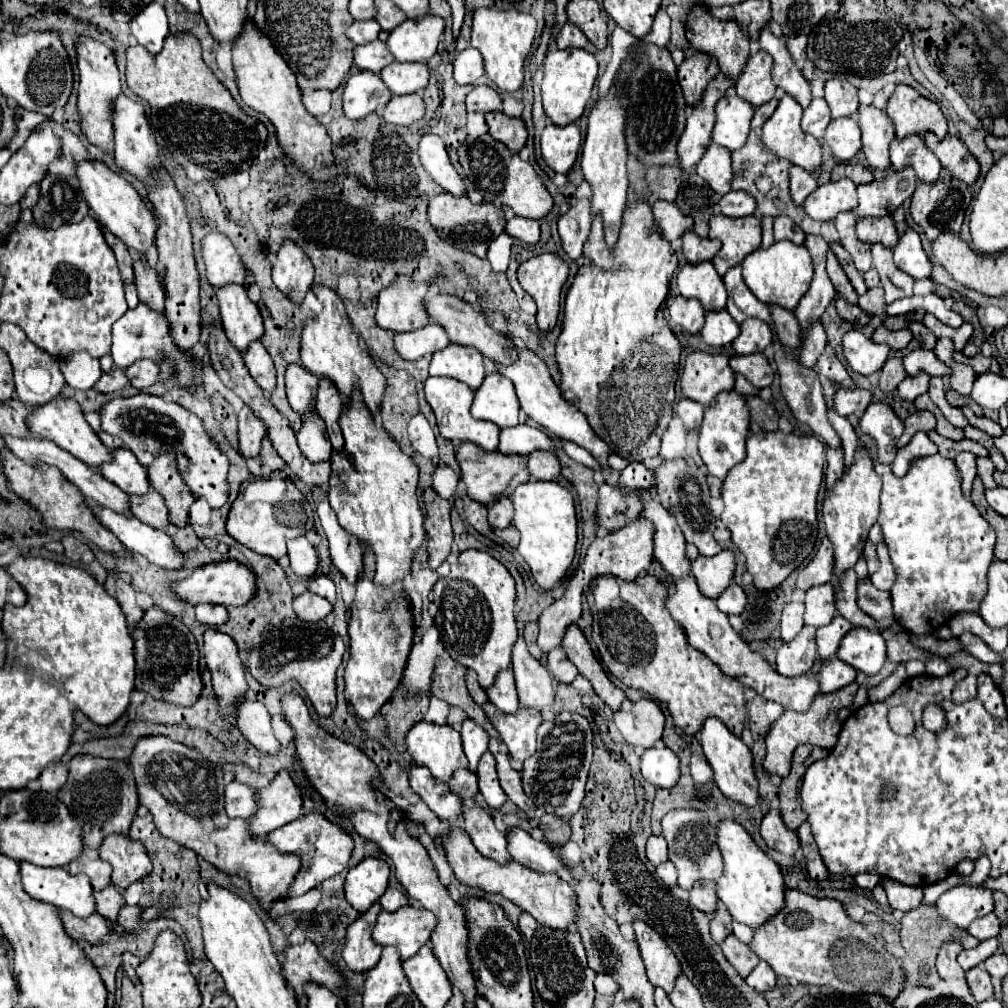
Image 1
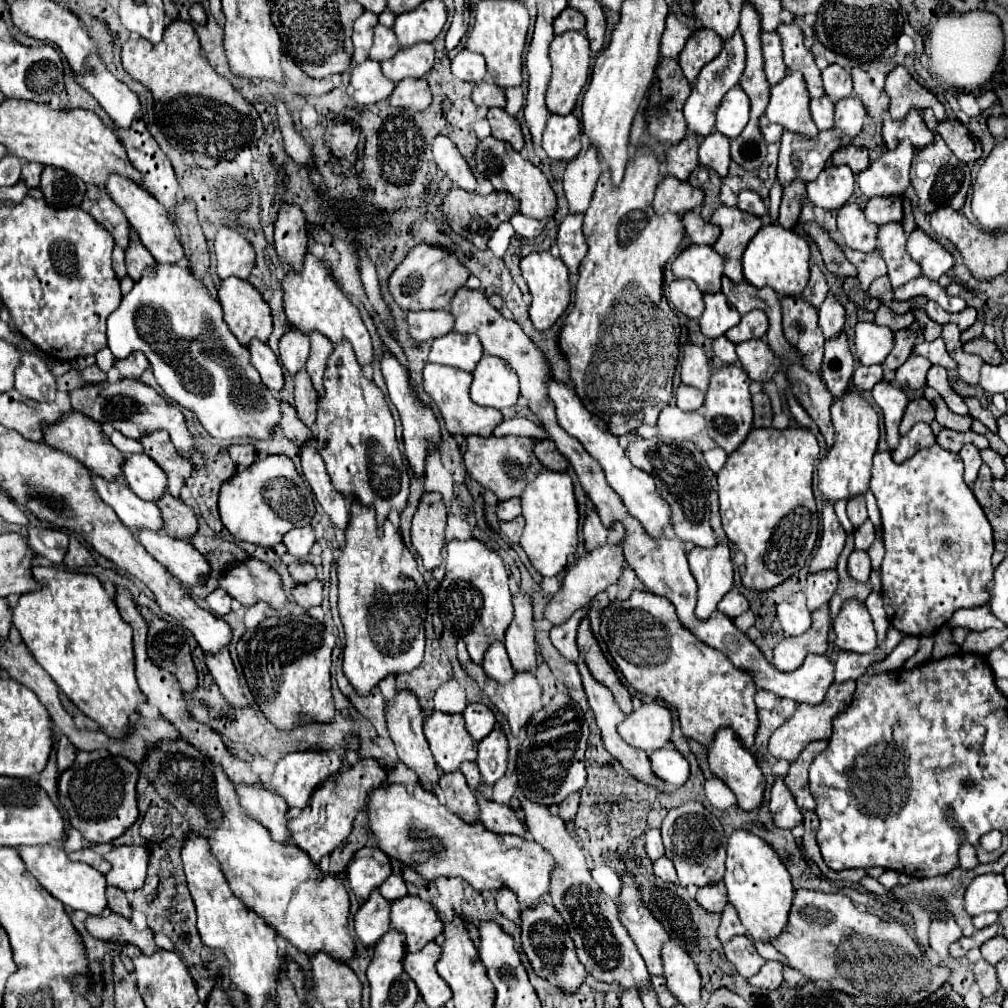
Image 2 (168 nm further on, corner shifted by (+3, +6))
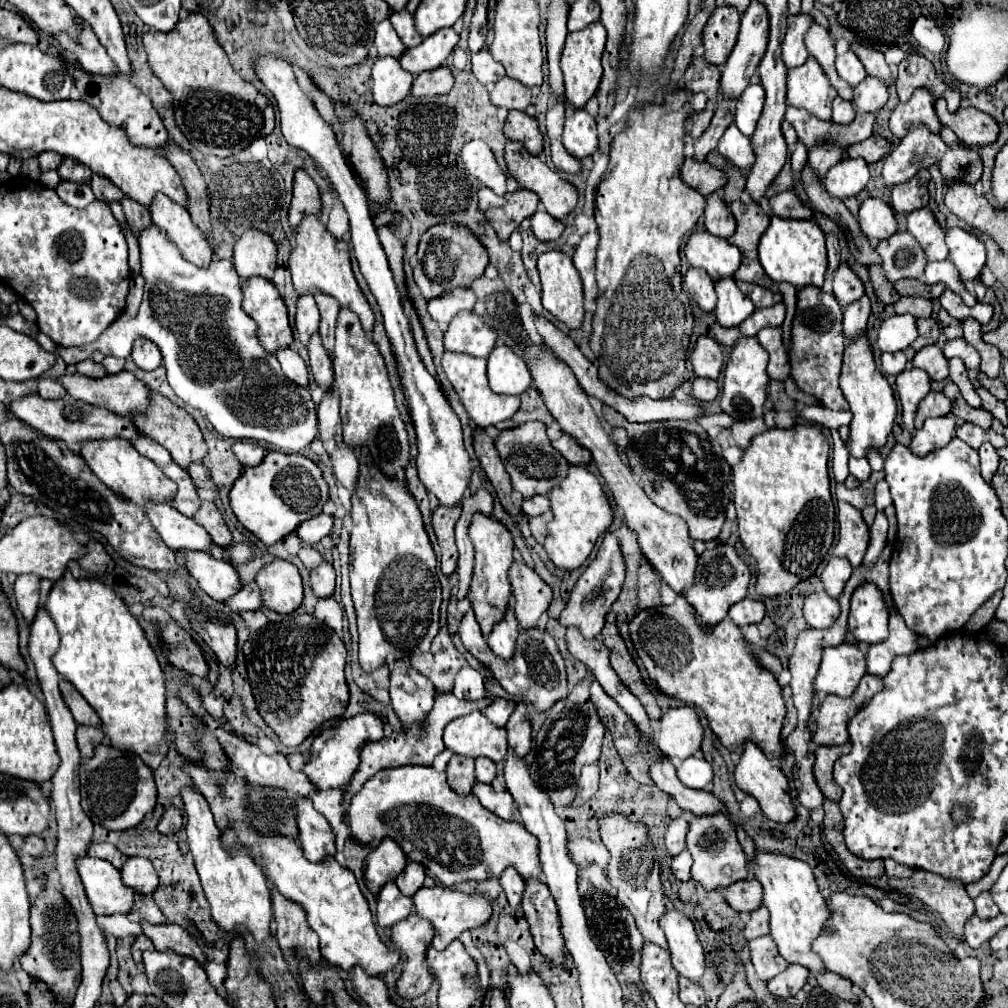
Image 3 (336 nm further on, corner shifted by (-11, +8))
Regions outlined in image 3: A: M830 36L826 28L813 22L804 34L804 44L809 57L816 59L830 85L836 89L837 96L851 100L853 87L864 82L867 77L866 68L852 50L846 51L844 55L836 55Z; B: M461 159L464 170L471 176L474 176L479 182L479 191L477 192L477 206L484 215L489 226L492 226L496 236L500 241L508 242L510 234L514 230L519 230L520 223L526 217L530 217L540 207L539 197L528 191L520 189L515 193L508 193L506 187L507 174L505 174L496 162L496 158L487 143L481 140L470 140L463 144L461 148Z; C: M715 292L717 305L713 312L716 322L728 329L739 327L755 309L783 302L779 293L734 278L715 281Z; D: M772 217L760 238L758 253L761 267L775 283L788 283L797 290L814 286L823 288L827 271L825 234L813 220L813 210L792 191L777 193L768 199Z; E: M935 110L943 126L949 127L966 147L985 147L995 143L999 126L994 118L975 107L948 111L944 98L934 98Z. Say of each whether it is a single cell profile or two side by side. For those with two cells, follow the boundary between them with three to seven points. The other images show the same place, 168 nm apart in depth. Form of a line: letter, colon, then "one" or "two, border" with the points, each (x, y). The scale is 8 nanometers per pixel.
A: two, border (837, 55), (834, 60), (836, 72), (852, 87)
B: two, border (480, 187), (482, 185), (487, 186), (497, 194), (507, 193)
C: two, border (735, 280), (735, 284), (751, 300), (755, 308)
D: two, border (772, 216), (792, 218), (812, 220)
E: one

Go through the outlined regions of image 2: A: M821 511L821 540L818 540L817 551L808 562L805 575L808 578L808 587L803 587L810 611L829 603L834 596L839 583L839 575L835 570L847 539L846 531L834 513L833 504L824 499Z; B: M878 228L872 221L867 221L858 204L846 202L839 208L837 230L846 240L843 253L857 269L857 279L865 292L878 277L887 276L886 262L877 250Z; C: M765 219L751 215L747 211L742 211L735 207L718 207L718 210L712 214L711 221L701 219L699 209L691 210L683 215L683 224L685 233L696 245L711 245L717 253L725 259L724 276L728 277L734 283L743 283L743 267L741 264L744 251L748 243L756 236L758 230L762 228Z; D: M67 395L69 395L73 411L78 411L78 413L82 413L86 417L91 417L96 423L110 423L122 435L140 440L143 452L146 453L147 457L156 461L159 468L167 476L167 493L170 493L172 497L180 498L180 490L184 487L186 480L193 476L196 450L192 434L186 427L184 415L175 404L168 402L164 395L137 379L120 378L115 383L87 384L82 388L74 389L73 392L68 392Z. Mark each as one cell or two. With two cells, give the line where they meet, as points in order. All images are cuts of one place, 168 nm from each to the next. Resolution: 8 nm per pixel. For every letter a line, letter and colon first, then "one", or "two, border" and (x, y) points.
A: two, border (835, 569), (825, 568), (820, 571), (807, 573)
B: two, border (846, 246), (855, 248), (858, 251), (868, 252), (876, 250)
C: two, border (710, 222), (714, 222), (720, 230), (720, 234), (713, 245)
D: two, border (140, 439), (148, 432), (163, 429), (168, 434), (175, 448), (193, 462)

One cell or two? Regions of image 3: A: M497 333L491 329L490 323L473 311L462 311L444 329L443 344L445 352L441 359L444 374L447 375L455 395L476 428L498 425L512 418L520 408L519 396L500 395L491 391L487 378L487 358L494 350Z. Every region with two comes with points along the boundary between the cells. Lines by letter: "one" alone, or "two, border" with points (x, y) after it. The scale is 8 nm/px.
A: two, border (445, 351), (448, 350), (486, 359)

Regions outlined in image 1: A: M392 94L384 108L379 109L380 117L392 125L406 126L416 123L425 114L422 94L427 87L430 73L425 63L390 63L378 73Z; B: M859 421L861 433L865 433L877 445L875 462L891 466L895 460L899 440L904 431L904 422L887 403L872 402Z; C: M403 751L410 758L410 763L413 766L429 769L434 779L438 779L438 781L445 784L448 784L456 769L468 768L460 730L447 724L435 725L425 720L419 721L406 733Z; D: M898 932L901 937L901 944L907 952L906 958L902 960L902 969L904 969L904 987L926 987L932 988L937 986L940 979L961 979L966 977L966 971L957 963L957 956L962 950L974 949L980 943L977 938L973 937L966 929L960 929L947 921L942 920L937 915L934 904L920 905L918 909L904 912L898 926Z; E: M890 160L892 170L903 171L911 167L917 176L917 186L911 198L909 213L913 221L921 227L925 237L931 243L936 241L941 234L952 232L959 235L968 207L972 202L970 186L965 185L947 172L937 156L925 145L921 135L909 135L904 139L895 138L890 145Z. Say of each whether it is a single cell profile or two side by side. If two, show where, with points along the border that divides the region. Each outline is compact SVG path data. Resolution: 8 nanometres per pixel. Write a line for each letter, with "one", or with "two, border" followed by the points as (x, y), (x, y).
A: two, border (420, 93), (412, 92), (392, 96)
B: one
C: one
D: two, border (962, 949), (961, 945), (954, 941), (945, 943), (937, 951), (935, 970), (940, 978)
E: two, border (942, 168), (938, 177), (933, 182), (920, 181), (917, 183)

